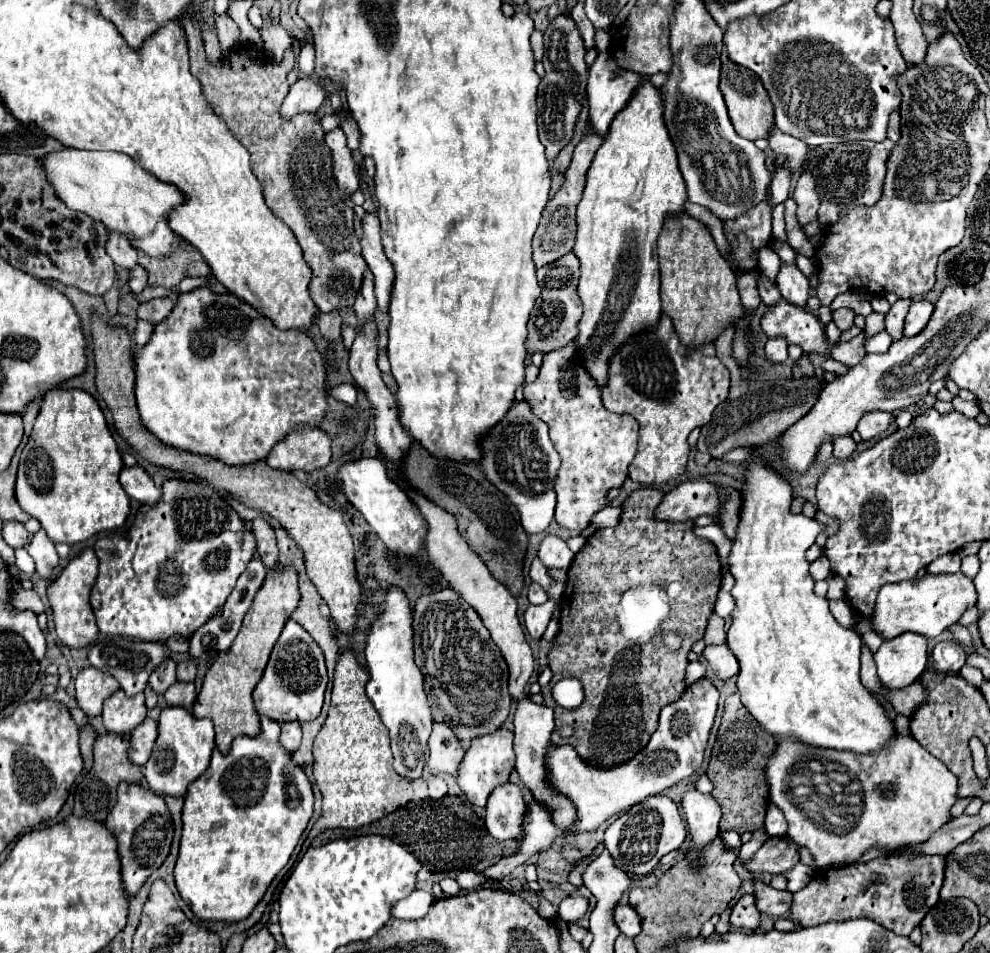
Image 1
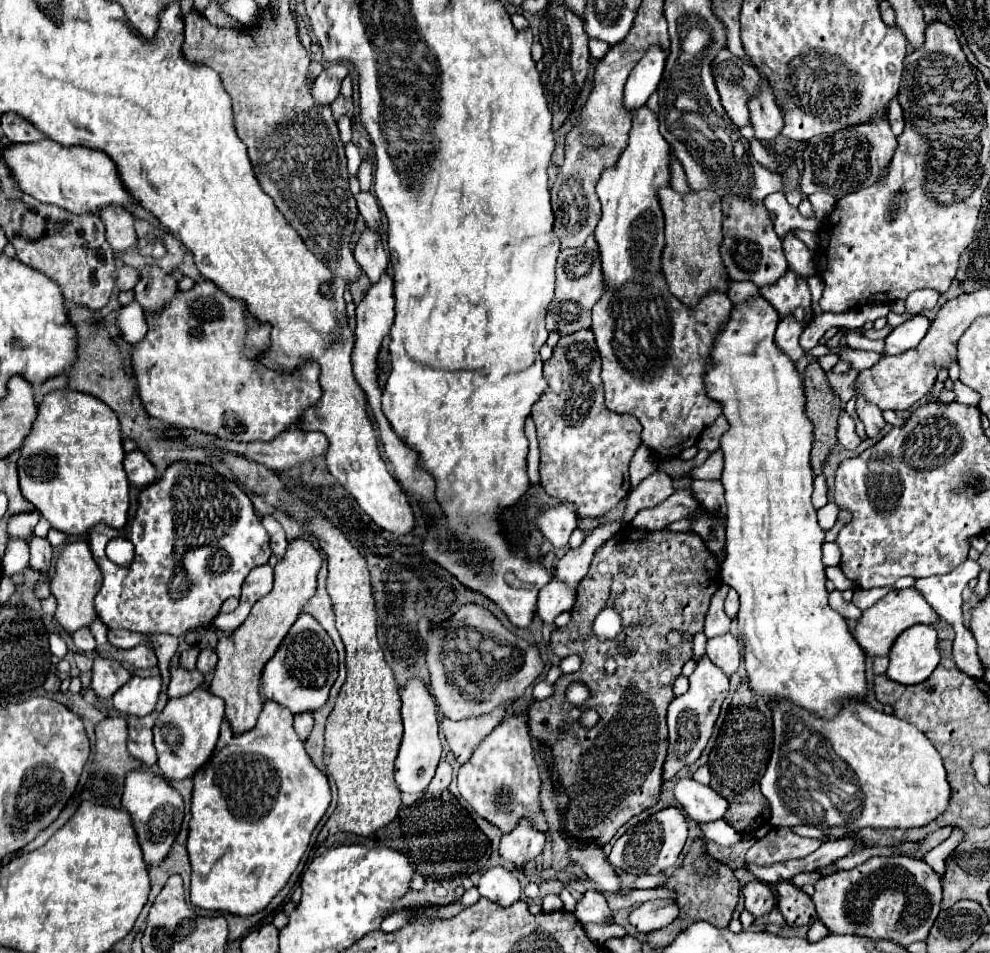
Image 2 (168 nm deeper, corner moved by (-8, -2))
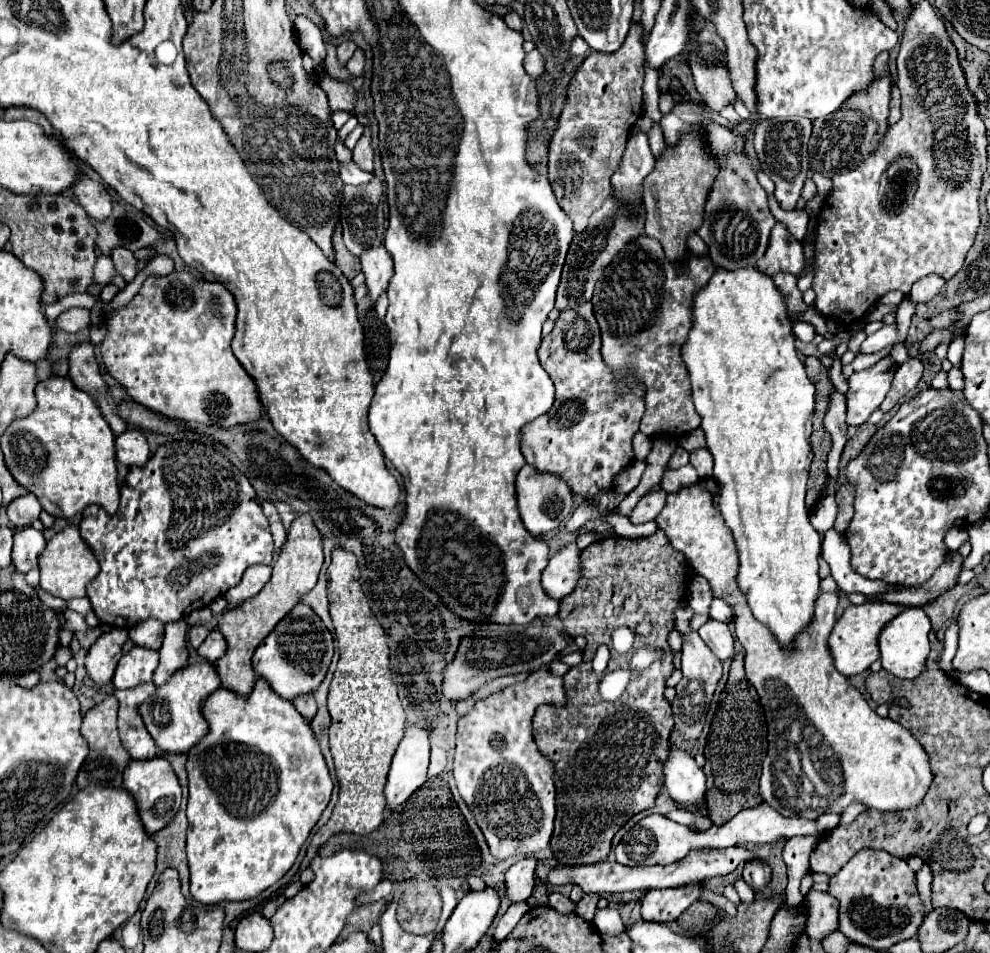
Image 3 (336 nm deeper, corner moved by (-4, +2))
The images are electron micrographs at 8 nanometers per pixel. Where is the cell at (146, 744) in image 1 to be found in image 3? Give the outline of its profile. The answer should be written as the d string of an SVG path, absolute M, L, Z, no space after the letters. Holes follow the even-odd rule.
M147 684L139 690L115 690L119 700L119 736L121 744L129 750L133 760L149 760L157 756L157 746L147 732L139 706L153 694L155 686Z

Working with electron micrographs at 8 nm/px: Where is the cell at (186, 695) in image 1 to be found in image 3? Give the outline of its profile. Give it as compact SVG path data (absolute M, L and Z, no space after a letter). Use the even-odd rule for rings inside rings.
M185 620L165 626L165 638L163 638L163 646L159 650L159 666L153 676L155 686L163 686L177 670L181 670L189 664L189 652L187 652L185 638L187 638Z

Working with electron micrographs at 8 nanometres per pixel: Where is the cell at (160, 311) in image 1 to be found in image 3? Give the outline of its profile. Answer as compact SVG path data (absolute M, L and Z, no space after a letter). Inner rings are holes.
M119 248L119 250L115 250L115 252L111 252L111 258L113 258L113 262L115 262L115 268L117 268L117 272L125 278L125 282L133 282L135 280L135 276L137 276L137 258L135 258L135 254L131 252L131 250L127 250L127 248Z

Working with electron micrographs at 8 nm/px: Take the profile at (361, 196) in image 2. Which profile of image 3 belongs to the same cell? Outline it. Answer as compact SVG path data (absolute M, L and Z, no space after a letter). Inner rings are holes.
M355 164L341 166L339 168L339 174L341 174L341 180L345 184L349 184L349 186L365 186L365 184L369 184L373 180L373 174L371 172L363 172Z

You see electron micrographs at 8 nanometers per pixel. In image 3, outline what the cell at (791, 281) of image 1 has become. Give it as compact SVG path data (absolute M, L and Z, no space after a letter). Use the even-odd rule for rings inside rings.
M774 195L768 196L768 206L774 218L777 218L777 222L781 222L797 242L803 242L807 234L805 210L781 210Z

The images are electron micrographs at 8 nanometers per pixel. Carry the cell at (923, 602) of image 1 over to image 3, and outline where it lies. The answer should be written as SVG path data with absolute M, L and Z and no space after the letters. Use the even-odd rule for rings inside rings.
M867 602L861 606L849 606L843 616L837 620L831 636L829 650L835 658L835 666L843 676L853 676L867 670L875 660L879 660L879 632L887 626L897 614L901 614L907 606L893 602Z

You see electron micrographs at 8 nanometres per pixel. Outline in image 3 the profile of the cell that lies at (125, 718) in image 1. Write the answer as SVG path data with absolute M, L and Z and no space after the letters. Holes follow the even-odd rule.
M133 646L133 650L119 660L119 666L113 676L113 686L117 690L131 690L151 682L157 662L159 662L157 652Z

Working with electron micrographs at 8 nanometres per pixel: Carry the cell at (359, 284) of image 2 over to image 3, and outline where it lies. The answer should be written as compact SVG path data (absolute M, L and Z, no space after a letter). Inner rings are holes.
M337 228L335 234L333 234L333 248L335 248L335 264L337 264L337 268L345 274L345 278L353 280L353 278L361 272L361 264L359 264L359 258L355 258L355 256L343 246L341 230L339 230L339 228Z

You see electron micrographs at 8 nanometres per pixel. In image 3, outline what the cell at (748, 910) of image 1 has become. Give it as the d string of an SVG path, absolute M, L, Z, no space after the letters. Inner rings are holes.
M749 862L743 868L743 880L747 882L749 888L753 888L753 892L761 892L769 886L771 868L765 862Z

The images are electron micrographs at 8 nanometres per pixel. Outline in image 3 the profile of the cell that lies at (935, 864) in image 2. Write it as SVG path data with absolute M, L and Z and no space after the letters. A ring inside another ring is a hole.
M925 864L921 866L921 870L917 872L917 888L919 888L919 894L927 906L927 912L933 908L931 906L931 882L933 882L933 872L931 868L927 868Z

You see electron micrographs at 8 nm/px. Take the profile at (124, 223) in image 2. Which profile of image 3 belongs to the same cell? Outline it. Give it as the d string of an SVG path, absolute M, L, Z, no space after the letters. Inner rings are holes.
M83 178L81 182L77 182L73 186L73 192L91 218L103 220L103 218L111 216L113 200L101 182L95 182L91 178Z

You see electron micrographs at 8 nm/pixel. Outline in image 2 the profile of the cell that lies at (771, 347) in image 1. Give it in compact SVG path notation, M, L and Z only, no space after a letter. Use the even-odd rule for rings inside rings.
M793 314L787 316L787 318L781 318L779 326L777 326L777 334L775 334L777 346L781 346L785 350L785 354L791 356L791 358L795 358L795 360L799 360L801 356L807 356L807 354L811 354L815 358L827 354L829 350L819 350L817 352L817 350L803 350L799 346L799 336L801 336L803 328L805 328L803 320L797 320Z

